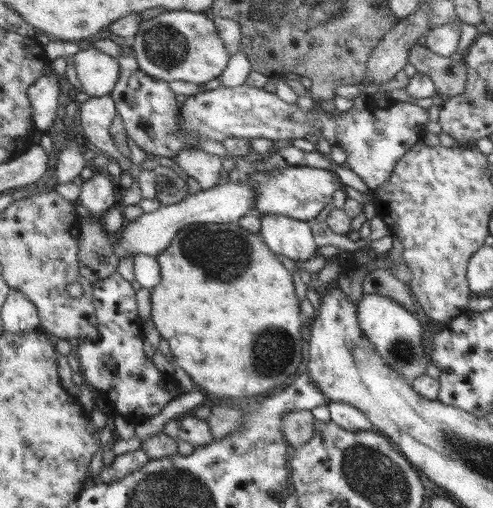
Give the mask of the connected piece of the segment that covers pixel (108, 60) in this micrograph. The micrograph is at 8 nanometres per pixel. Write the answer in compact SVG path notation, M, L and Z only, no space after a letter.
M94 46L80 50L72 57L77 77L82 83L83 93L90 98L109 96L118 82L120 69L117 59L102 53Z

